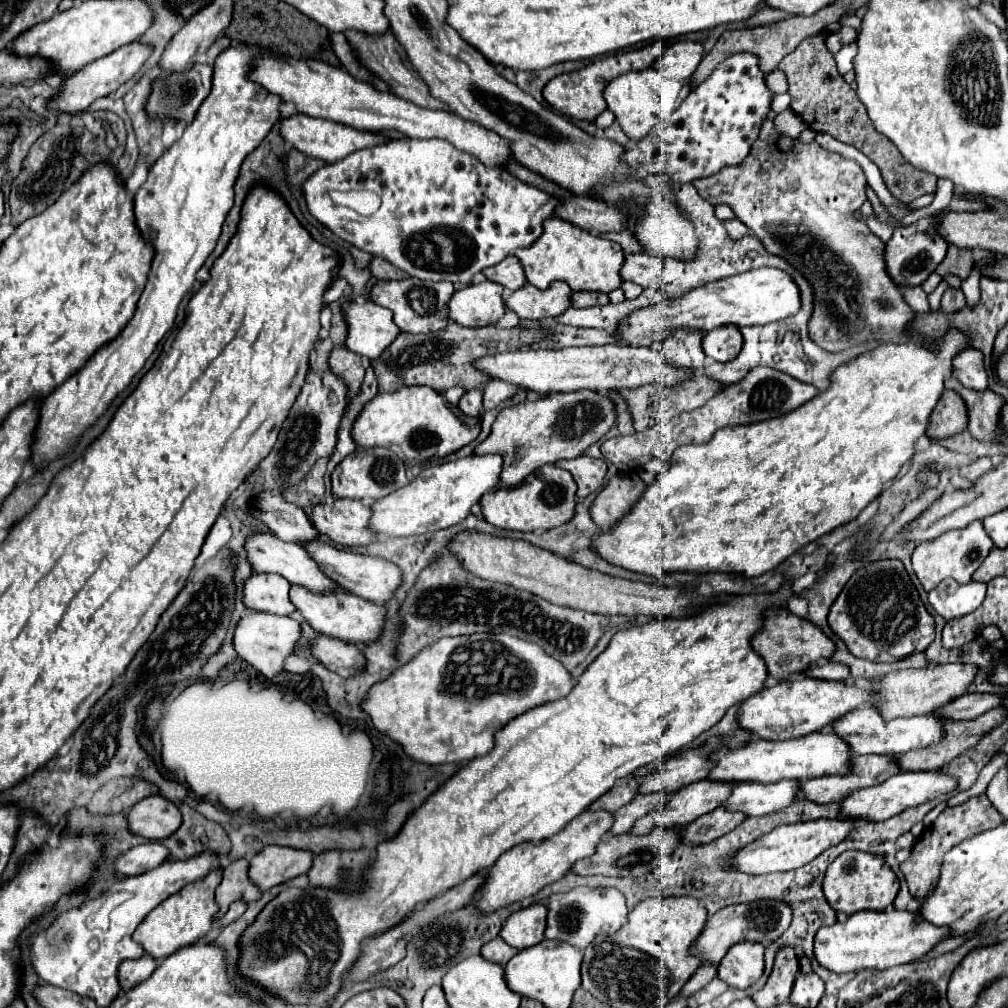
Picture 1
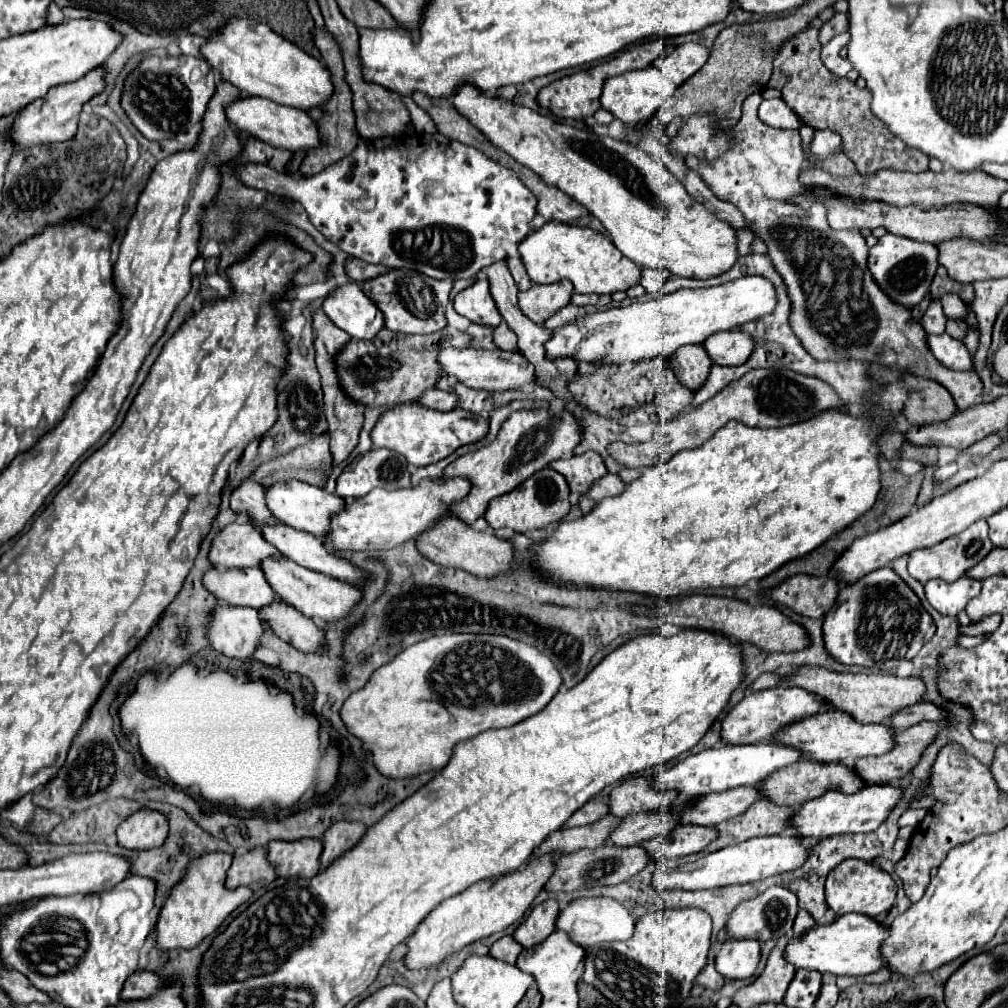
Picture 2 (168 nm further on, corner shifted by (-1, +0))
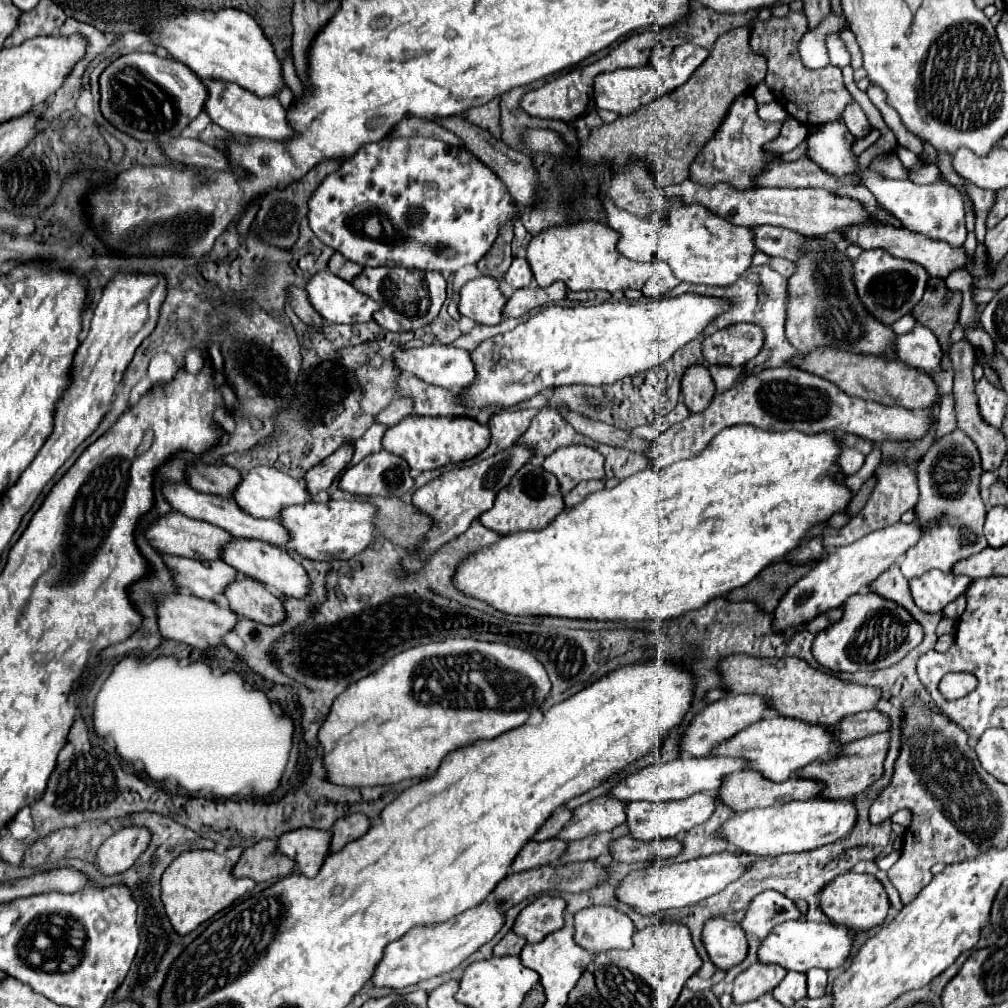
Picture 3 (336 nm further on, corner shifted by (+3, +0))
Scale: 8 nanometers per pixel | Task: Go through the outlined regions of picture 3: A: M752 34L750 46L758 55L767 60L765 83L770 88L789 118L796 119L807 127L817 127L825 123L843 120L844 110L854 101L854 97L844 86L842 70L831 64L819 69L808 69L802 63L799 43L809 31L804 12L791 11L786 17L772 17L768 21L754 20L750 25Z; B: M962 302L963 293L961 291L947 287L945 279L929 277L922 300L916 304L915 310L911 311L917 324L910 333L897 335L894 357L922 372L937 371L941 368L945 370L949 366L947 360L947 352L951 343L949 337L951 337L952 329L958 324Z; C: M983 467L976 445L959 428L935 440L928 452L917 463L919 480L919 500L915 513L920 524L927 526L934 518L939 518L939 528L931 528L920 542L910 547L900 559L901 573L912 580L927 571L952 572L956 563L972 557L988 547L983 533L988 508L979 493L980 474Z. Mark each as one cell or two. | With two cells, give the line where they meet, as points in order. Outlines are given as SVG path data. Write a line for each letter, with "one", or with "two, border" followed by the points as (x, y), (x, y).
A: one
B: two, border (917, 324), (921, 323), (926, 326), (941, 344), (941, 367)
C: one

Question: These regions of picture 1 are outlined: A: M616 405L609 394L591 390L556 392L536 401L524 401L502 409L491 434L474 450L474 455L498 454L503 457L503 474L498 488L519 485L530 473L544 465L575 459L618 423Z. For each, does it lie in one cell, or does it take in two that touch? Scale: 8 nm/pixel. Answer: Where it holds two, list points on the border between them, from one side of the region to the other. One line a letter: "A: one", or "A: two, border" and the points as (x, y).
A: one

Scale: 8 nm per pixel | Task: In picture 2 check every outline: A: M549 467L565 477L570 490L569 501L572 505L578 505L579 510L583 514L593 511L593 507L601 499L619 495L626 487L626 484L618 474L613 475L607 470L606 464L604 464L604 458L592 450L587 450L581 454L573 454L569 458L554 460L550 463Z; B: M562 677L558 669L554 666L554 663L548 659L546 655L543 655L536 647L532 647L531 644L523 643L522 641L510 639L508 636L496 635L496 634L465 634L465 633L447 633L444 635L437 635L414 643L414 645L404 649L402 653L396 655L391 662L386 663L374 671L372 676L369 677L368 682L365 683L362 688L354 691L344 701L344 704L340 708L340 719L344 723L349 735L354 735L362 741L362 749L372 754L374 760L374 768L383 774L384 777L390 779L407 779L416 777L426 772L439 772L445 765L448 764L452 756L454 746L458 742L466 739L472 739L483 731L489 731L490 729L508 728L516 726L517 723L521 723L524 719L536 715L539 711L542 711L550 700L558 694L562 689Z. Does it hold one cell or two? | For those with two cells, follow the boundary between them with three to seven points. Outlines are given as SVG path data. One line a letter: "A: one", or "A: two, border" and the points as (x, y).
A: two, border (609, 472), (600, 476), (578, 498), (576, 504)
B: one

